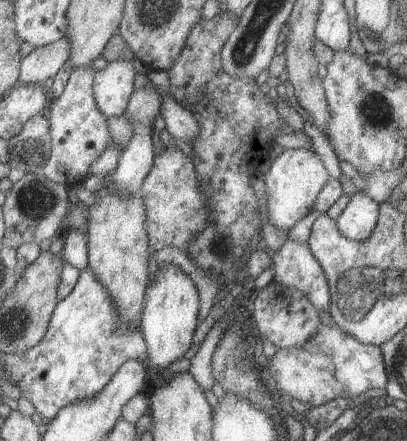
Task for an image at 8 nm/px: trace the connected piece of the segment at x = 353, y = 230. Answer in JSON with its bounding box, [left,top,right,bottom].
[337,191,379,241]

